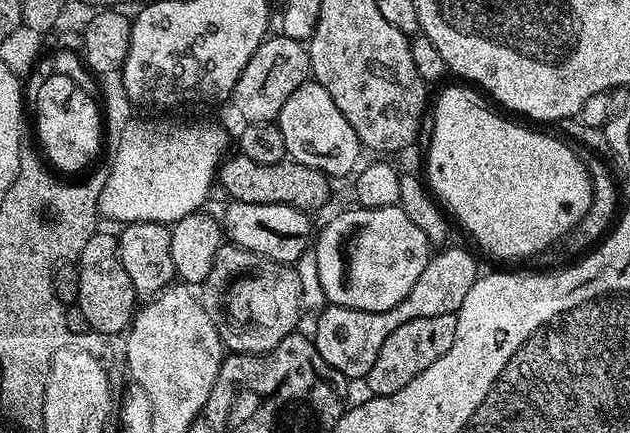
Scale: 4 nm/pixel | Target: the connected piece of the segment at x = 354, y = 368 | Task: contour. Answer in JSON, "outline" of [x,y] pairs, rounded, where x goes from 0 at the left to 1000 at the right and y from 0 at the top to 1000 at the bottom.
{"outline":[[[705,573],[684,591],[675,626],[668,626],[662,654],[656,654],[656,672],[649,672],[649,681],[643,681],[643,691],[637,691],[637,700],[617,718],[573,718],[527,702],[505,716],[497,785],[510,829],[516,829],[522,848],[541,857],[541,866],[554,875],[581,873],[611,783],[617,783],[617,774],[624,774],[637,746],[649,746],[649,737],[675,737],[681,727],[727,723],[738,700],[738,681],[744,681],[744,663],[751,663],[754,642],[762,637],[763,621],[754,614],[754,594],[744,577],[716,573]]]}

